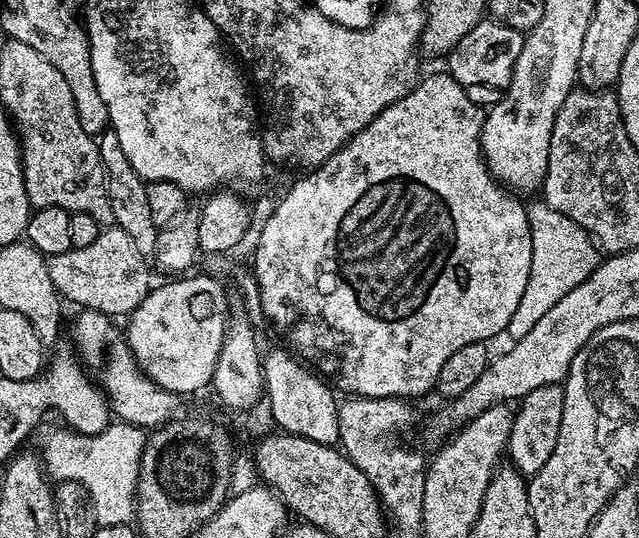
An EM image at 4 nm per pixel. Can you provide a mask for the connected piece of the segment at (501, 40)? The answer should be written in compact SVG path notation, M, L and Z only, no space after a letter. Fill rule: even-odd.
M491 17L481 18L480 23L474 25L474 29L470 29L470 33L466 33L466 37L462 37L462 41L458 41L456 48L447 52L447 74L451 75L454 81L458 81L458 85L462 85L462 89L466 93L466 97L470 97L470 101L481 105L496 103L510 89L514 77L514 61L518 61L518 53L522 53L524 36L525 32L510 29L510 25L502 25Z

